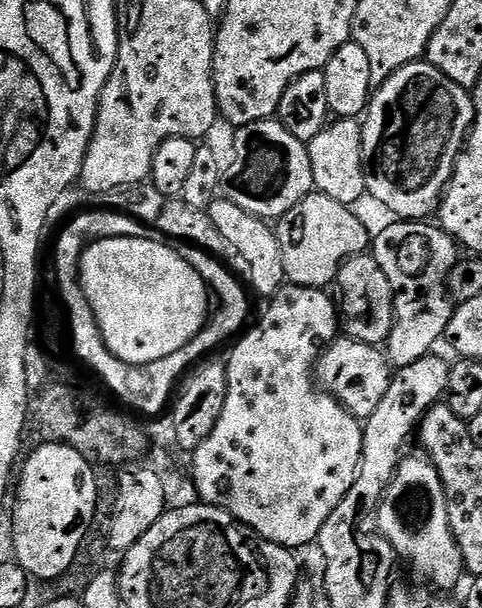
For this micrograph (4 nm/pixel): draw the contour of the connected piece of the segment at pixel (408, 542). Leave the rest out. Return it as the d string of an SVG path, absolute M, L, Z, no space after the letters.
M402 456L391 483L385 488L385 494L377 505L376 520L376 532L391 543L394 554L400 560L402 557L407 564L414 565L433 584L430 586L449 591L463 577L461 552L451 531L449 500L439 471L428 457Z

